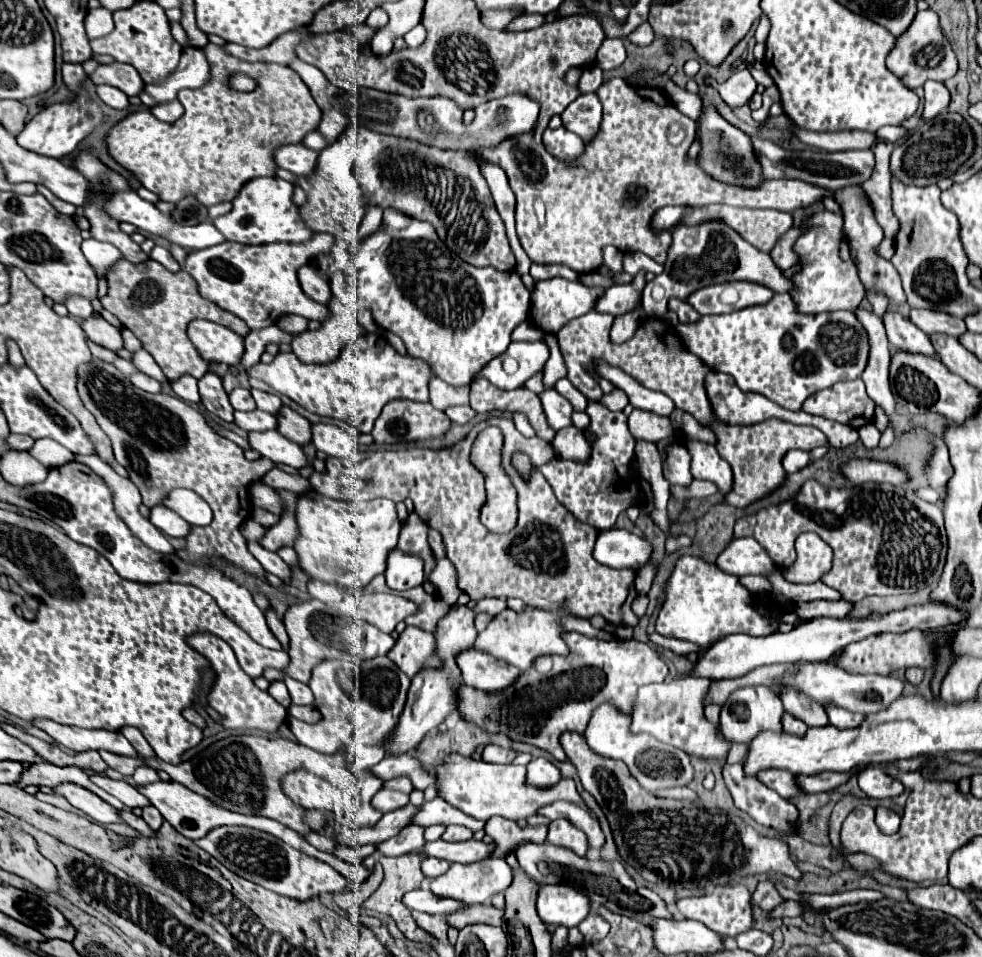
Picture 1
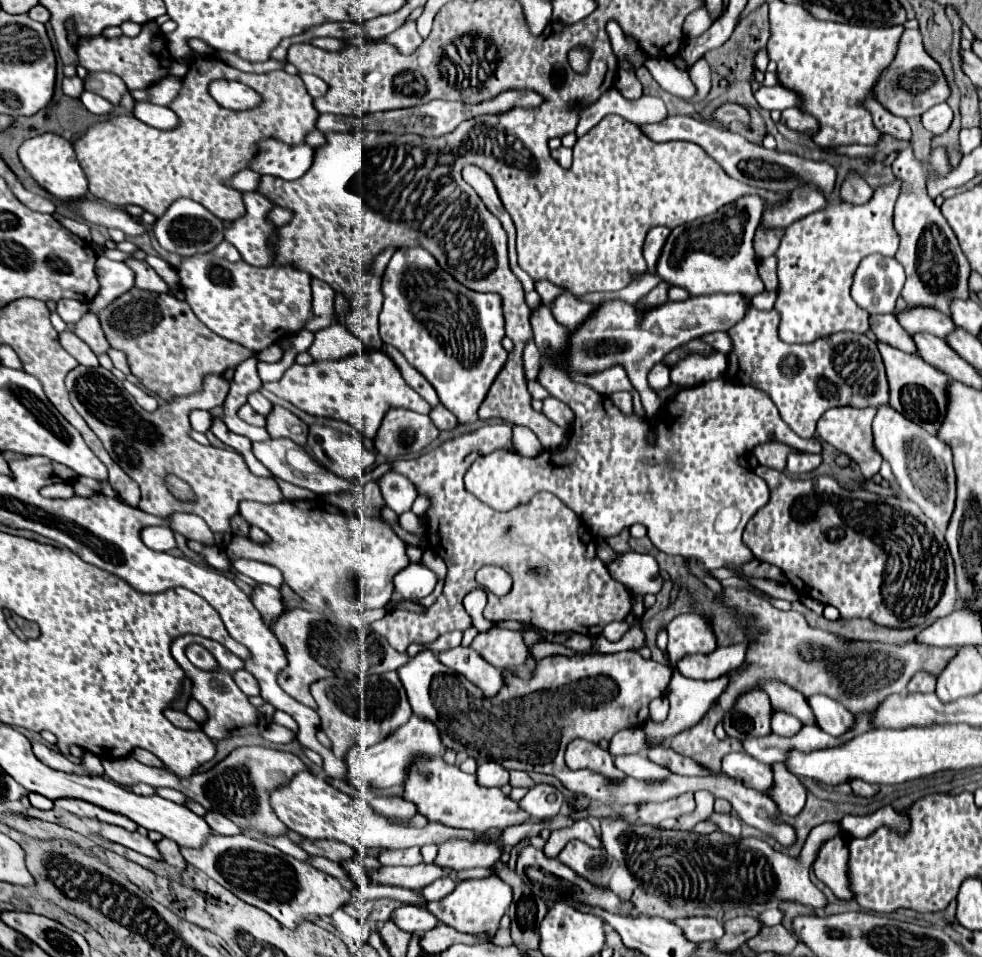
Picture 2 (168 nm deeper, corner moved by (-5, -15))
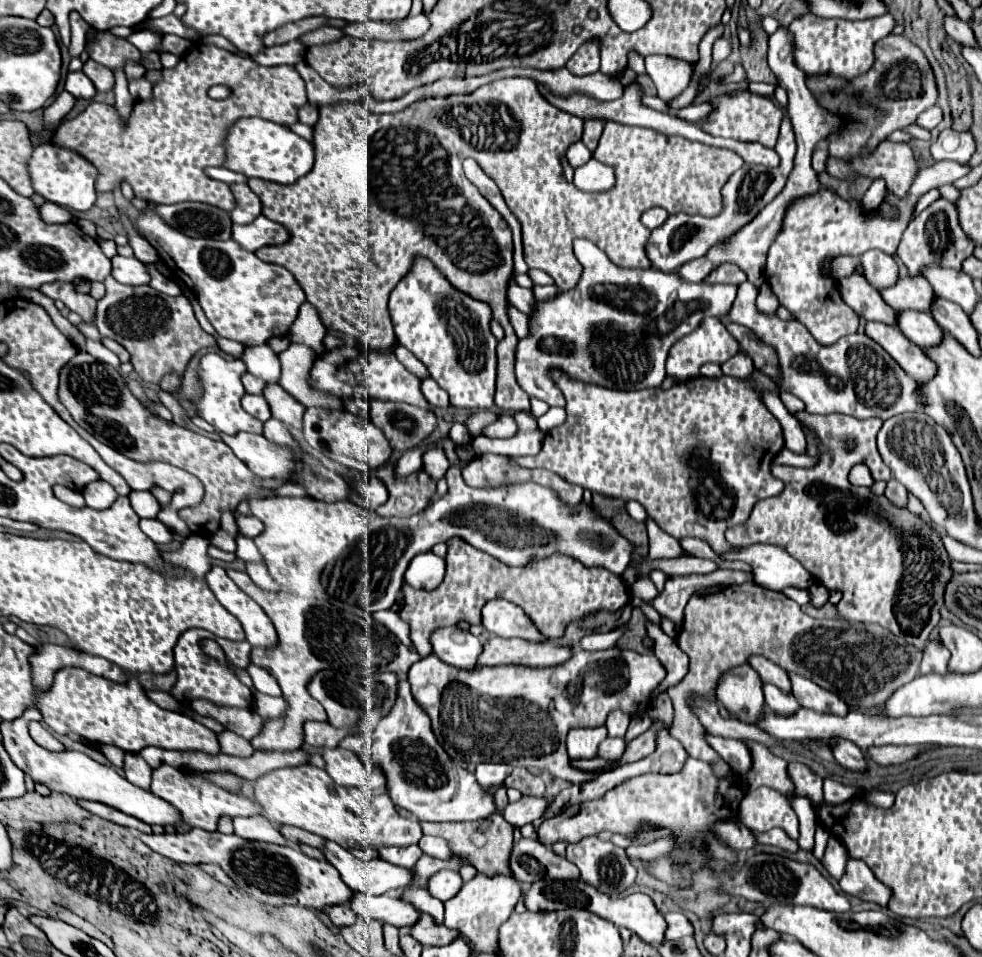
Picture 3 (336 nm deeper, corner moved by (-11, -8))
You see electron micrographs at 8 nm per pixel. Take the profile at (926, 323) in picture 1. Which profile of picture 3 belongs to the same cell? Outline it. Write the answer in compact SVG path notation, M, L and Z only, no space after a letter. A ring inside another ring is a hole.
M923 275L899 277L893 287L881 289L879 293L895 311L903 311L903 309L915 309L925 313L931 311L933 289Z

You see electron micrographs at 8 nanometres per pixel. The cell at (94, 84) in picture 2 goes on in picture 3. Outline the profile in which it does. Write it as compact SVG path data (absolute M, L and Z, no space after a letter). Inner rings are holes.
M89 59L85 65L83 65L83 73L93 81L95 89L97 91L111 91L113 85L115 85L115 77L113 77L113 71L95 63L93 59Z

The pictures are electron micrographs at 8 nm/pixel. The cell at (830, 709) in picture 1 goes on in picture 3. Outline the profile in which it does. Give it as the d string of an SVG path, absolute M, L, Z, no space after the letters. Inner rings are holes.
M789 673L791 679L791 695L799 701L801 707L813 709L817 713L835 713L835 715L845 715L849 707L835 697L835 693L821 689L817 683L811 679L799 677L797 673Z

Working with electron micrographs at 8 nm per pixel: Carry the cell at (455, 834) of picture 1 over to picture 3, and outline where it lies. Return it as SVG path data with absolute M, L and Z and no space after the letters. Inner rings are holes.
M421 857L417 861L417 865L413 867L413 873L415 873L415 881L411 883L411 887L425 887L425 883L429 881L429 877L433 873L437 873L439 869L459 869L461 867L461 861L439 861L439 859L433 859L433 857Z

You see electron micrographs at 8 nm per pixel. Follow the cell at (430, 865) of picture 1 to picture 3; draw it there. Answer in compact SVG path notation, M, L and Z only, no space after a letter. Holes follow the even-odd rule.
M441 869L427 883L427 891L441 901L449 901L451 897L455 897L461 887L463 887L463 879L459 871L451 871L451 869L449 871Z

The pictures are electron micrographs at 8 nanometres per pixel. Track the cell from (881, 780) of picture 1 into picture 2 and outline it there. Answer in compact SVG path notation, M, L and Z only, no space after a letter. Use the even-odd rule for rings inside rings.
M851 780L849 784L851 784L853 792L857 796L863 796L863 798L871 798L871 796L875 796L879 792L879 784L865 784L863 780Z

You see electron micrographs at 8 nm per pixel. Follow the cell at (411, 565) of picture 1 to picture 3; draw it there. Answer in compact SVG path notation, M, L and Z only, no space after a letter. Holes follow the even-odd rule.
M433 551L419 553L415 561L411 561L405 581L415 589L435 589L445 577L445 561L437 557Z

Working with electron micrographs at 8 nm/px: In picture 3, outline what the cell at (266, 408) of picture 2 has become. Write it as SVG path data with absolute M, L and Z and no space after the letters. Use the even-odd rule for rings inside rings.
M245 373L243 375L243 387L245 387L245 391L247 393L263 393L263 387L265 387L265 381L263 379L259 379L259 377L255 377L255 375L251 375L251 373Z

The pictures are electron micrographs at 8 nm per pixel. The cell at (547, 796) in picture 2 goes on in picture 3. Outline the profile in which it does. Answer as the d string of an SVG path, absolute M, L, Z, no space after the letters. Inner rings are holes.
M521 797L517 803L509 803L503 811L503 817L515 829L521 829L527 823L539 819L549 807L547 797Z

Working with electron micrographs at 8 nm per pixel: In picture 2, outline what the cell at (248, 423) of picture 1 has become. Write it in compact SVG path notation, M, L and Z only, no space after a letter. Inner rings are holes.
M251 356L241 366L237 366L235 376L231 380L229 394L223 402L223 406L225 406L223 422L227 424L227 428L231 432L247 436L251 442L265 442L265 440L271 438L265 428L257 428L257 426L251 426L247 422L241 422L241 418L237 415L238 409L247 402L248 395L261 388L261 378L257 374L257 364L259 364L259 360L255 356Z

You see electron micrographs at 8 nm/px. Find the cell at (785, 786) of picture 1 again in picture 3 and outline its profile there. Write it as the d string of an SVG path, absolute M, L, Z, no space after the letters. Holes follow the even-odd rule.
M707 735L707 741L719 753L719 757L731 765L731 769L739 771L741 775L751 769L751 753L743 741L723 739L717 735Z

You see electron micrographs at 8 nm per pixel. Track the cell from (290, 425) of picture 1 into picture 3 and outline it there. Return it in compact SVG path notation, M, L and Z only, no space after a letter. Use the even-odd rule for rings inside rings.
M267 383L263 389L263 397L267 399L275 419L283 421L285 425L301 429L305 407L293 395L289 395L279 383Z

